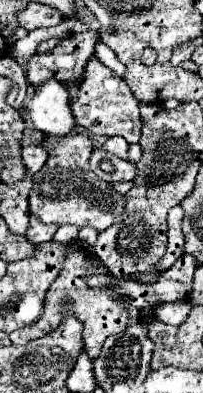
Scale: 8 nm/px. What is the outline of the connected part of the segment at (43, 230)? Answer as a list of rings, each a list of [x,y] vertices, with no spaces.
[[[30,217],[30,229],[28,229],[26,237],[28,237],[30,243],[42,245],[42,243],[46,243],[46,241],[52,241],[56,229],[58,229],[56,225],[46,225],[46,223],[38,221],[36,217]]]

